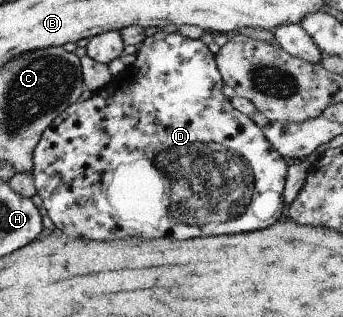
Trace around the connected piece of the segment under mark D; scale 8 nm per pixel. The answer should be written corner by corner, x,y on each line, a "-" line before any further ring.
158,31
145,37
136,47
135,60
124,72
118,73
109,84
91,93
90,98
75,102
63,110
42,131
32,151
31,177
35,194
42,201
46,216
66,238
86,240
114,240
124,236
136,238
200,238
216,235
262,230
278,222
284,202
282,191
287,166
282,157
264,138
262,130
246,115
240,114
221,92
223,82
216,68
215,56
200,39
189,39
180,33
166,34

